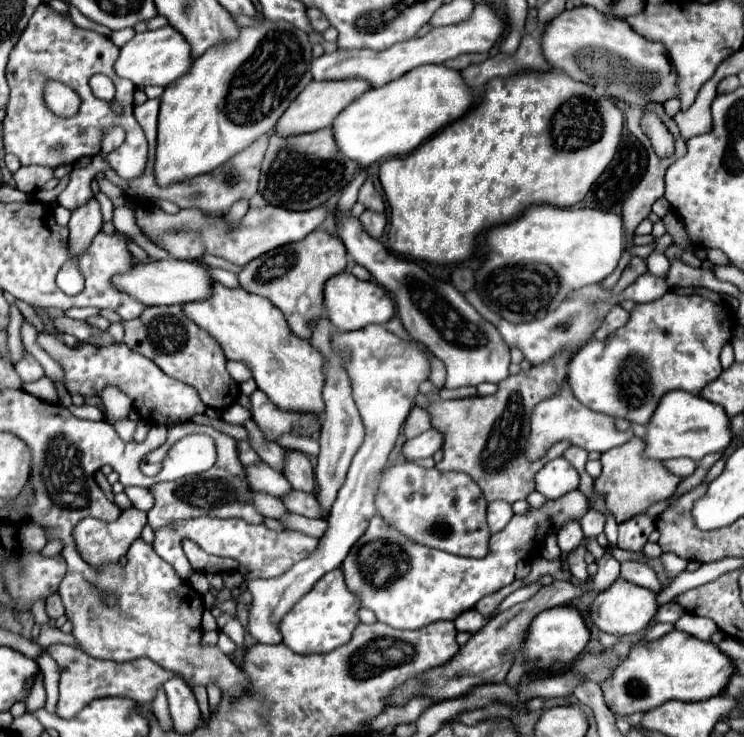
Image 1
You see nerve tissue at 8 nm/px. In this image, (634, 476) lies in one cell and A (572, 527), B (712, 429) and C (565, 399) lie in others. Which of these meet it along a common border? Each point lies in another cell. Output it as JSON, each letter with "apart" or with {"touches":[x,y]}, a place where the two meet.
{"A":"apart","B":{"touches":[645,457]},"C":{"touches":[617,446]}}

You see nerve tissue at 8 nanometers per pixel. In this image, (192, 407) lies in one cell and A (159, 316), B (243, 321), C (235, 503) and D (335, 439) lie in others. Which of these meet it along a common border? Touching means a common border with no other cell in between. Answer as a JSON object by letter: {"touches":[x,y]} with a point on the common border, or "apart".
{"A":{"touches":[165,372]},"B":"apart","C":{"touches":[178,423]},"D":"apart"}

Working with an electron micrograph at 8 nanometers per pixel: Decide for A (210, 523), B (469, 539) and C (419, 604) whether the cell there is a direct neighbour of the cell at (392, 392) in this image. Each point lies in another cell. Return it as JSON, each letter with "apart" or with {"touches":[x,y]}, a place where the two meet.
{"A":{"touches":[287,569]},"B":{"touches":[378,487]},"C":{"touches":[356,540]}}

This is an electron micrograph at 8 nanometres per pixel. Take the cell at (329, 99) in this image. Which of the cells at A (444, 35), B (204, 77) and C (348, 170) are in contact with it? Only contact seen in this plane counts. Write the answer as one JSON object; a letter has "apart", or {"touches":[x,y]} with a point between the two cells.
{"A":{"touches":[346,78]},"B":{"touches":[289,105]},"C":{"touches":[302,132]}}

